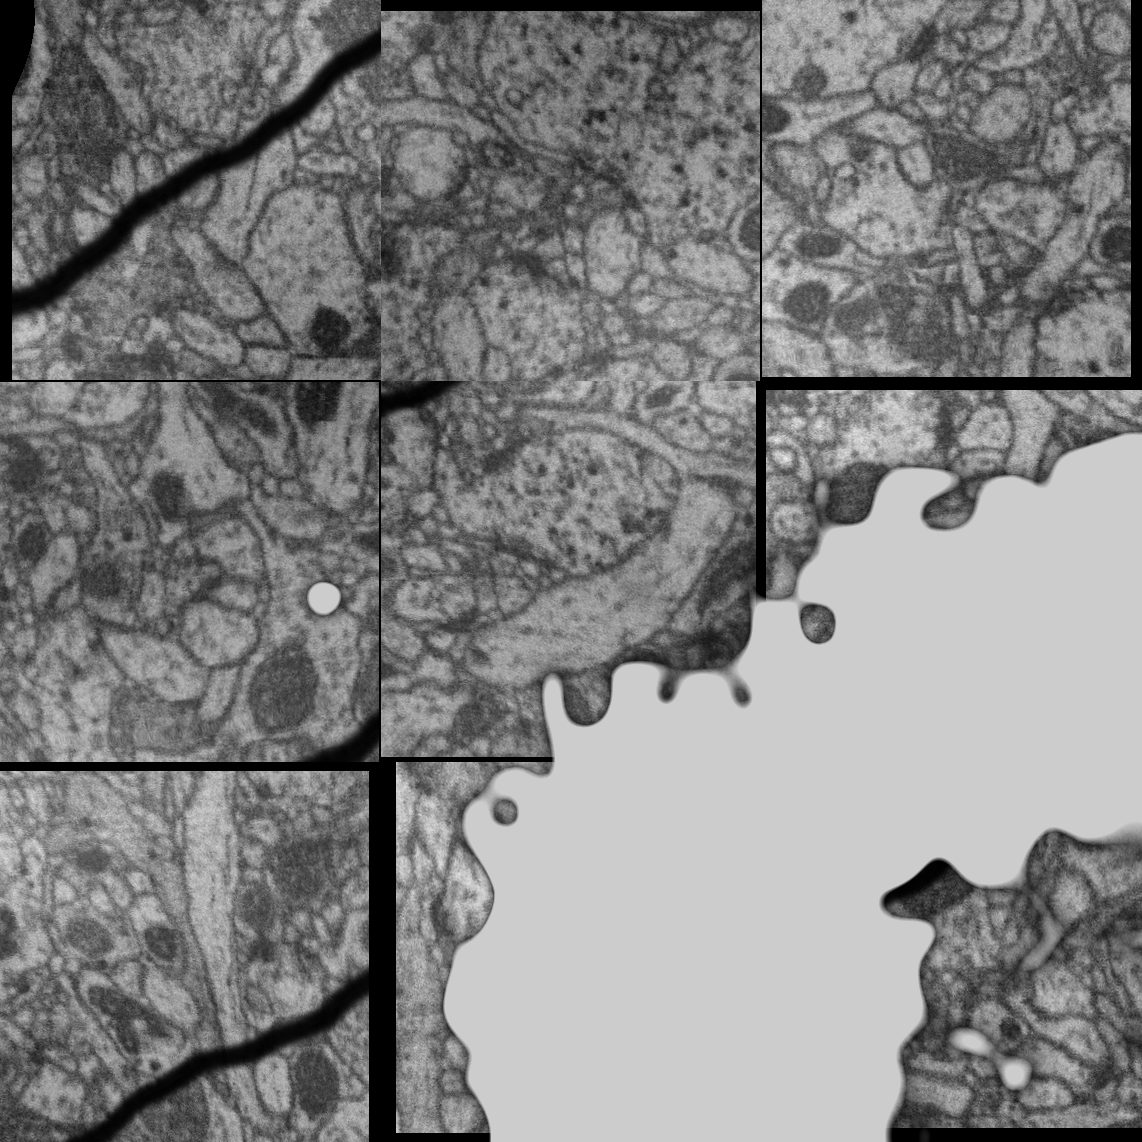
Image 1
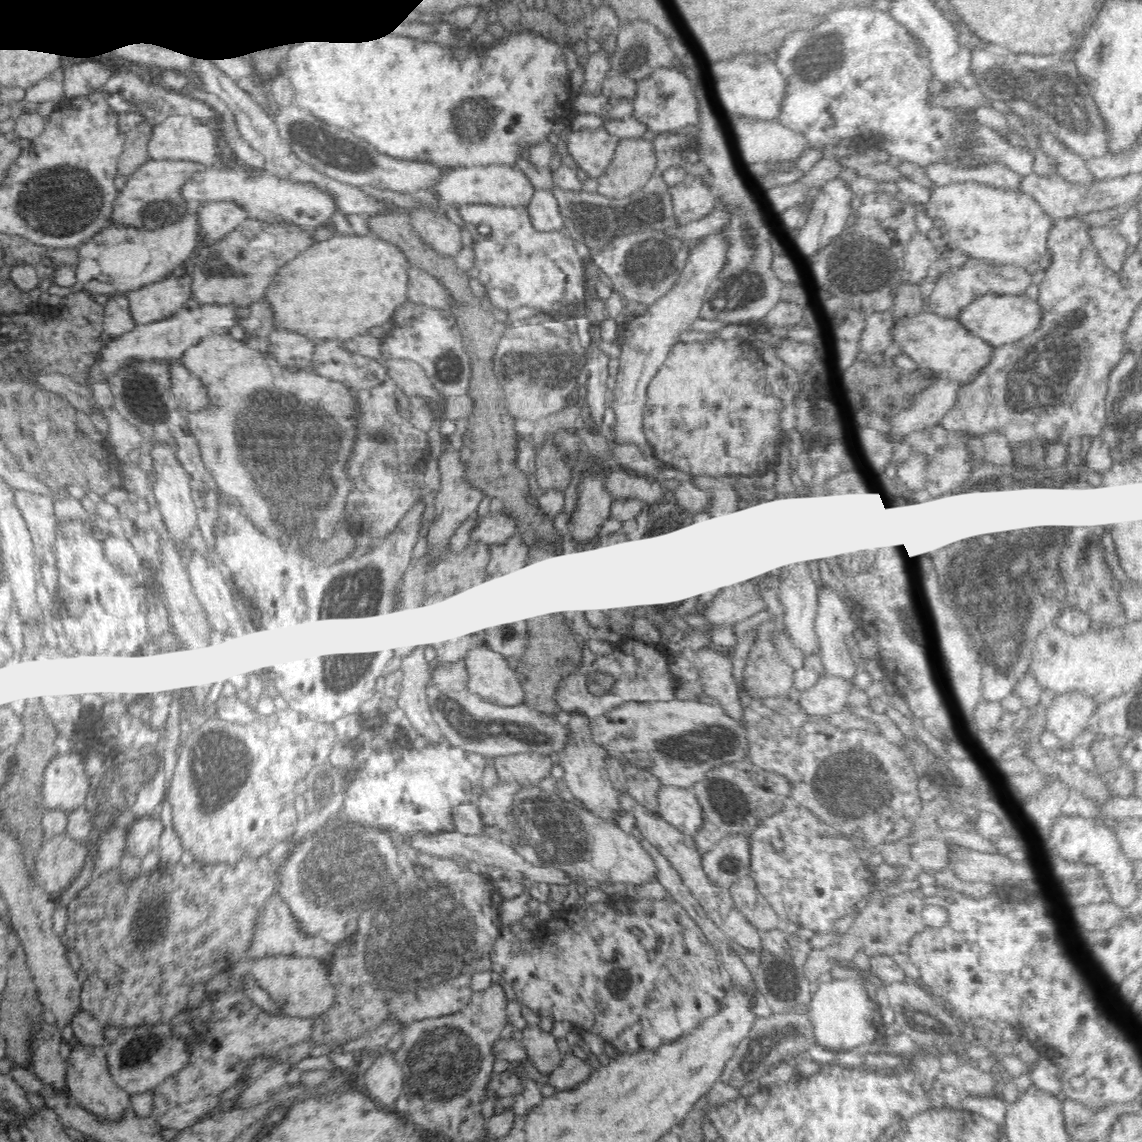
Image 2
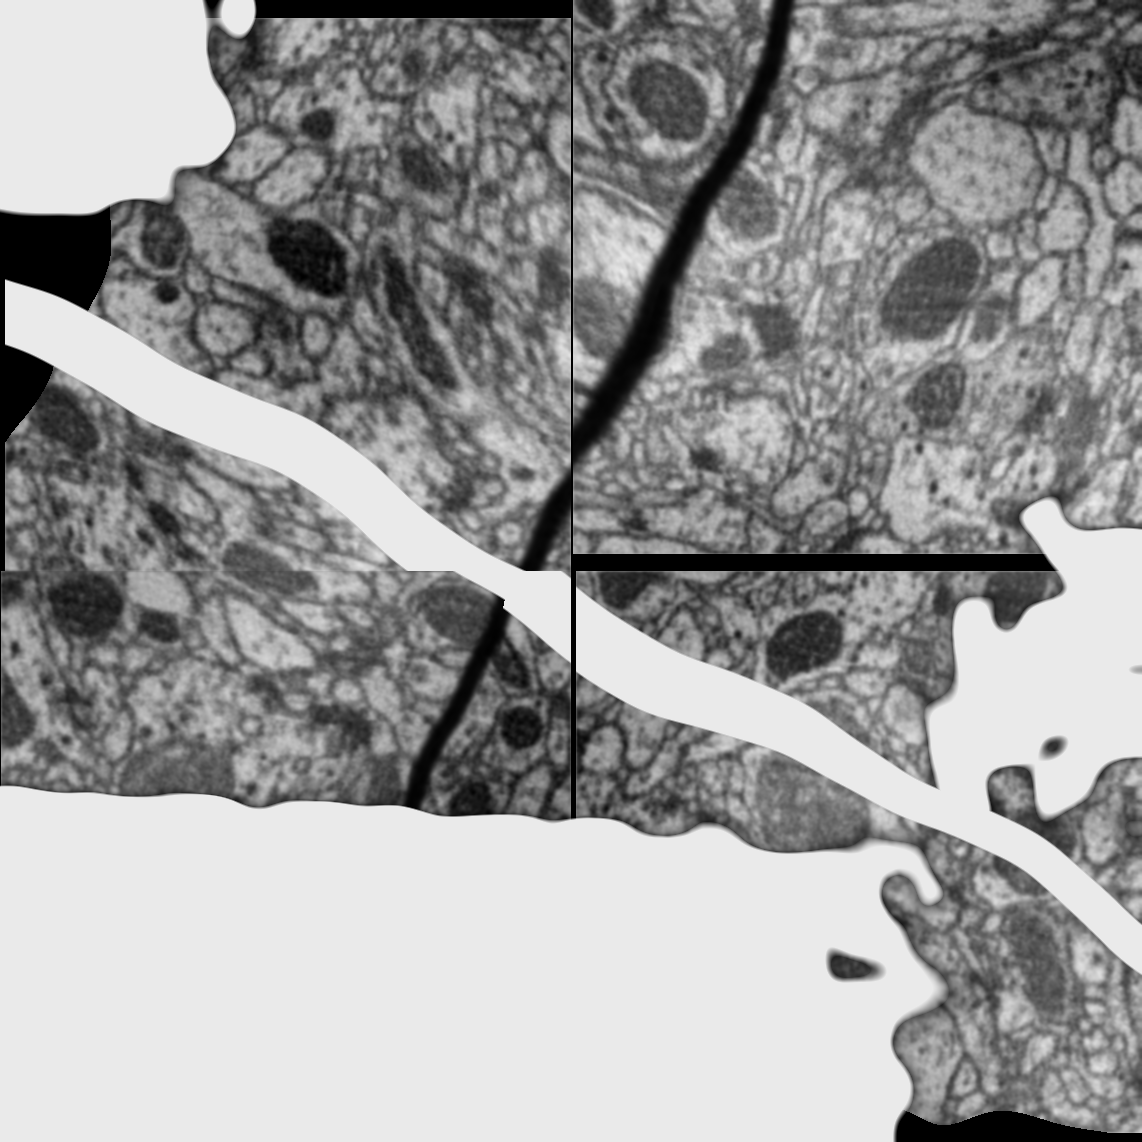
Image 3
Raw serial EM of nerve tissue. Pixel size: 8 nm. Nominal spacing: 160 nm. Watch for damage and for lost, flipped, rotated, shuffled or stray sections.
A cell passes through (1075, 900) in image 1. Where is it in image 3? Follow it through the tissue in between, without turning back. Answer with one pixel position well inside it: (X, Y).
(189, 500)

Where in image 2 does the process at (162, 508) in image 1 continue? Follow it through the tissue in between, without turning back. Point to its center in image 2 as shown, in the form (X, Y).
(912, 8)

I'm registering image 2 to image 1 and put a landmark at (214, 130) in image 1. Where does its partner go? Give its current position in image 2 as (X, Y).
(166, 1026)

